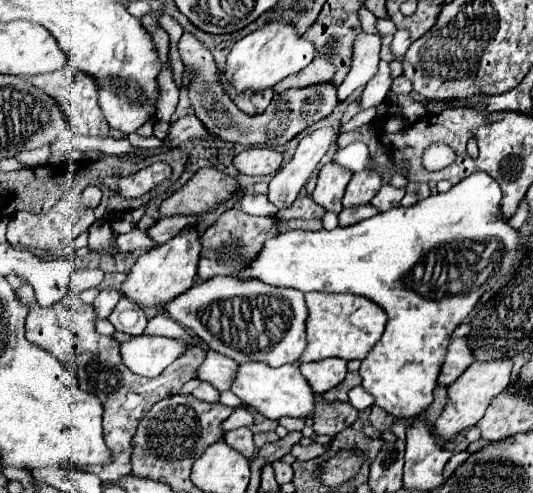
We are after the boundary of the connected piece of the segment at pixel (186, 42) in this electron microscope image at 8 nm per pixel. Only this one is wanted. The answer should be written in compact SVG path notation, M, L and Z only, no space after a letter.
M185 31L177 43L177 49L181 53L185 67L191 69L189 75L193 81L187 85L187 91L193 111L203 121L203 125L223 141L243 143L243 145L257 145L257 143L283 145L289 139L293 139L299 131L330 115L337 105L337 87L333 83L317 83L313 87L289 89L281 95L275 95L271 105L265 109L265 113L249 117L233 103L233 99L225 93L221 83L215 79L219 75L219 67L213 59L213 53L193 33Z

